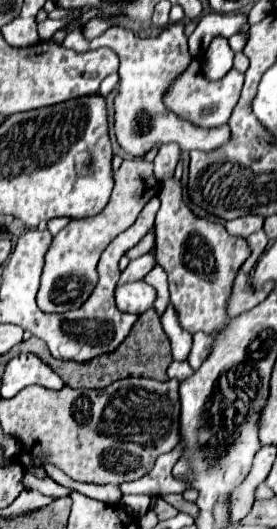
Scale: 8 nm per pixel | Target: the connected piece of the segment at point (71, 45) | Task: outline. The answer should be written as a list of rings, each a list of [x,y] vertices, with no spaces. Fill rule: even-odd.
[[[170,23],[168,27],[162,29],[158,37],[136,37],[132,31],[124,27],[110,27],[106,33],[96,37],[94,41],[86,41],[82,37],[82,29],[76,27],[70,31],[64,39],[64,47],[72,51],[92,51],[98,47],[108,47],[120,57],[120,85],[118,85],[118,95],[114,99],[114,133],[120,143],[120,147],[134,155],[142,157],[148,153],[152,147],[166,145],[166,143],[178,143],[180,149],[184,151],[214,151],[226,141],[230,141],[232,133],[228,125],[214,127],[214,129],[202,129],[196,127],[188,121],[182,121],[176,117],[172,111],[168,111],[162,103],[162,93],[170,85],[170,81],[188,67],[190,63],[190,53],[188,53],[188,43],[184,37],[184,25],[182,23]]]

